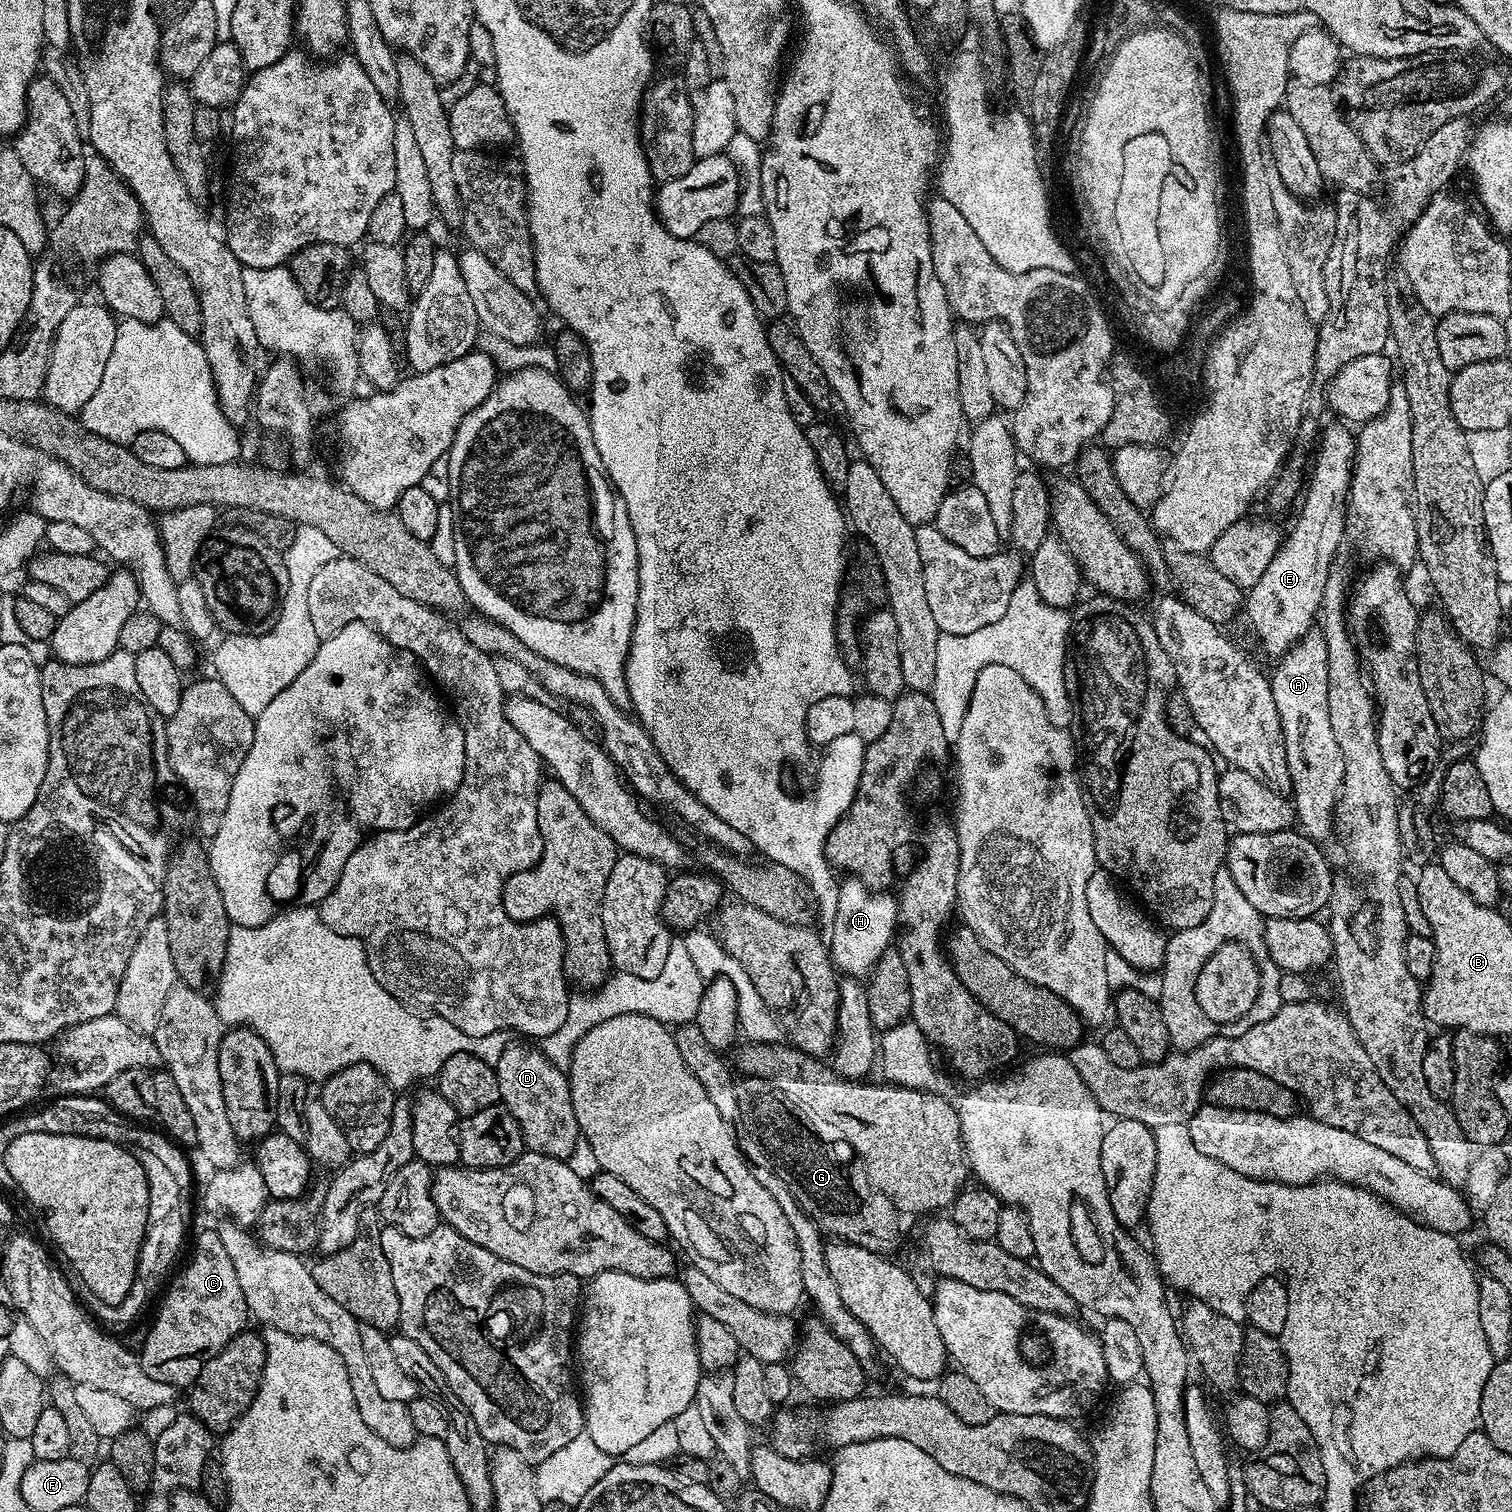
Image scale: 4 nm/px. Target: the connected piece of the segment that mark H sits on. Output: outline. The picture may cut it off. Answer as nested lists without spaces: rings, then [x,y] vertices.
[[[855,878],[845,879],[840,888],[838,914],[830,941],[832,962],[845,977],[868,978],[897,935],[898,900],[891,891],[873,890]]]

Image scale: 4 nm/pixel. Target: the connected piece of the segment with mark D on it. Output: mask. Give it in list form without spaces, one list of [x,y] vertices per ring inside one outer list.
[[[509,1043],[494,1066],[498,1078],[500,1103],[514,1114],[514,1122],[522,1130],[527,1151],[567,1160],[582,1138],[578,1118],[574,1118],[574,1102],[570,1102],[570,1086],[565,1069],[552,1064],[539,1047]]]

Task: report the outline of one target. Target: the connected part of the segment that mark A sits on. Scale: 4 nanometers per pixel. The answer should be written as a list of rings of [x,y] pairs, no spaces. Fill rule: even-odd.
[[[1311,630],[1288,652],[1279,657],[1277,666],[1270,672],[1270,683],[1274,694],[1274,706],[1278,706],[1278,718],[1280,729],[1284,735],[1284,749],[1286,750],[1286,762],[1292,779],[1290,799],[1296,809],[1296,820],[1302,829],[1303,835],[1310,840],[1324,842],[1328,835],[1334,832],[1334,813],[1336,799],[1342,790],[1342,778],[1344,777],[1344,763],[1342,762],[1342,750],[1338,750],[1338,741],[1334,738],[1334,729],[1330,727],[1330,706],[1328,705],[1328,655],[1326,654],[1326,638],[1323,632]]]

